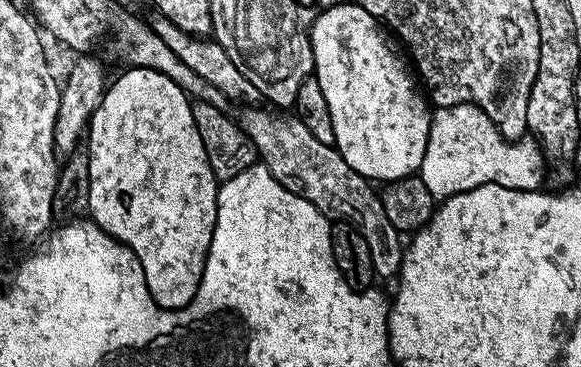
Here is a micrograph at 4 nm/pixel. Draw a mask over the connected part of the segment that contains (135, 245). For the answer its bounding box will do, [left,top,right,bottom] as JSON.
[88,66,219,310]

